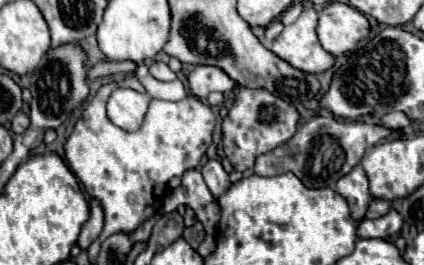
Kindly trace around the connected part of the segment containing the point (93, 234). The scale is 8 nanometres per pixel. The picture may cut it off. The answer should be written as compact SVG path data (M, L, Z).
M90 197L90 215L89 221L83 225L83 231L79 235L79 247L81 249L87 249L101 233L101 227L103 227L103 211L101 211L101 205L95 198Z

